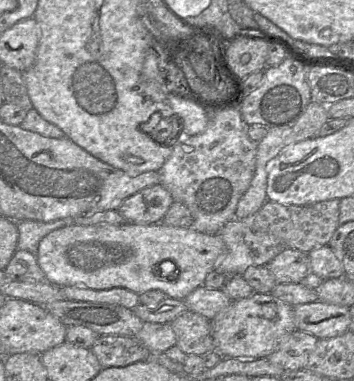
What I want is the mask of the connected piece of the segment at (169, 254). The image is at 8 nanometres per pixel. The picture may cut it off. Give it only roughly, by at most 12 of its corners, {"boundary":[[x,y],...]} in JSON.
{"boundary":[[162,222],[70,224],[40,241],[45,280],[184,300],[224,252]]}

